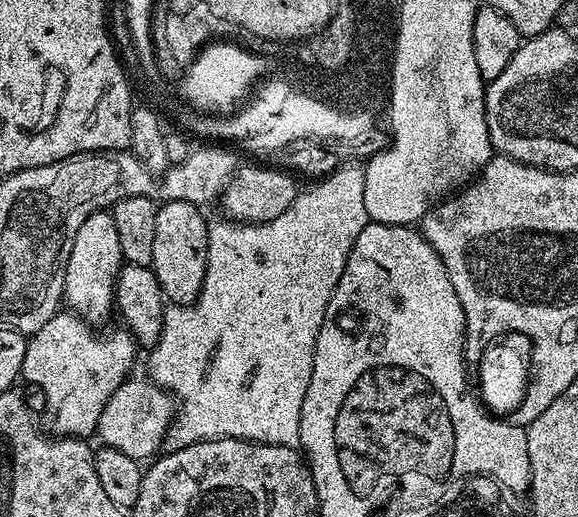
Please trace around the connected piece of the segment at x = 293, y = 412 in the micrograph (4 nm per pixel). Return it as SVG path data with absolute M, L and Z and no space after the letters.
M354 165L339 167L329 176L314 183L310 190L305 190L304 199L296 200L288 211L276 215L271 221L257 223L239 223L233 219L221 219L213 222L208 231L208 267L204 275L204 287L197 301L187 307L173 303L166 305L162 316L160 339L149 350L150 358L146 365L150 368L149 380L165 389L174 398L176 412L170 422L164 445L167 450L183 449L197 441L213 441L215 437L235 437L241 441L259 441L262 445L283 445L289 449L300 446L300 411L304 407L304 395L308 391L308 383L312 379L312 363L316 351L316 339L320 327L324 323L324 311L328 307L328 299L332 299L332 291L336 283L340 283L340 275L346 266L348 255L352 251L352 243L360 231L368 223L364 211L364 172Z

